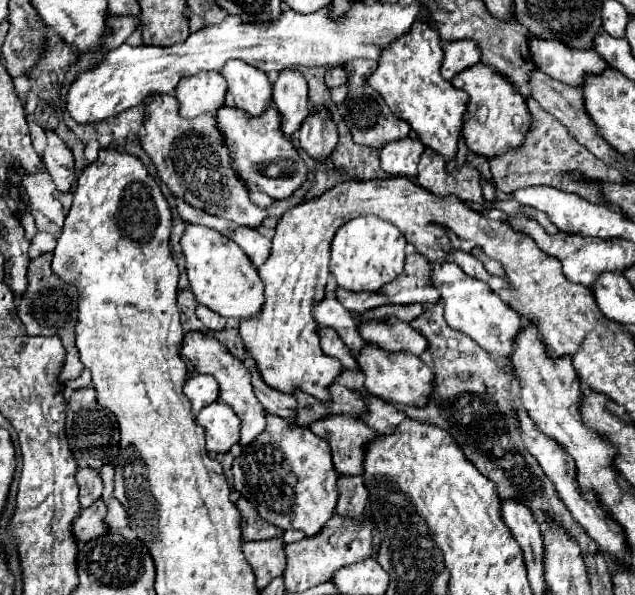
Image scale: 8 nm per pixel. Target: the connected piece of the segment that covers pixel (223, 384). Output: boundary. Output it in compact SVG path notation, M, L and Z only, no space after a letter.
M189 332L183 340L181 354L195 366L195 370L199 374L211 374L219 382L219 388L221 388L219 400L223 404L231 406L233 412L241 420L241 446L247 446L249 442L253 442L265 428L265 410L253 392L251 370L245 368L245 364L239 358L231 356L231 352L219 340L215 340L211 334L203 334L203 332Z

